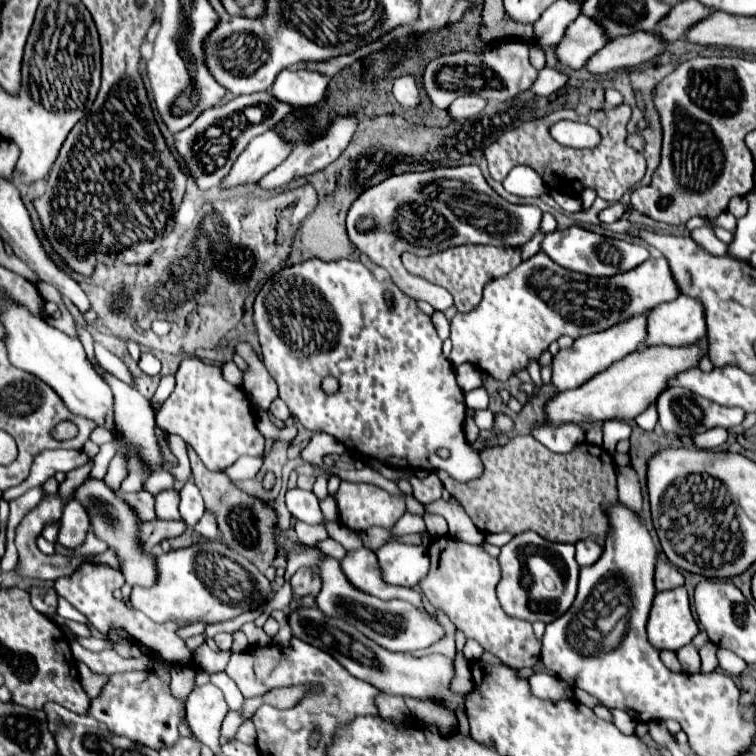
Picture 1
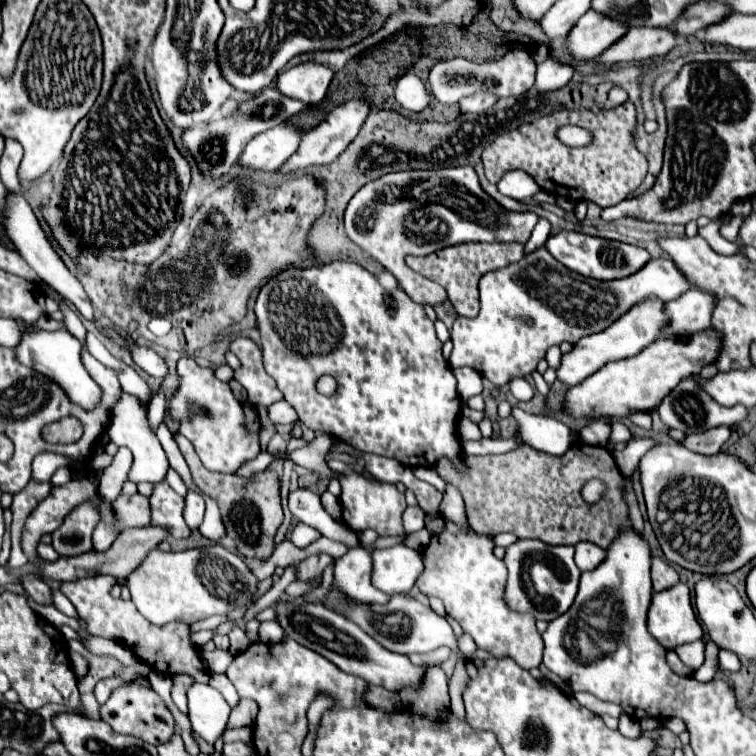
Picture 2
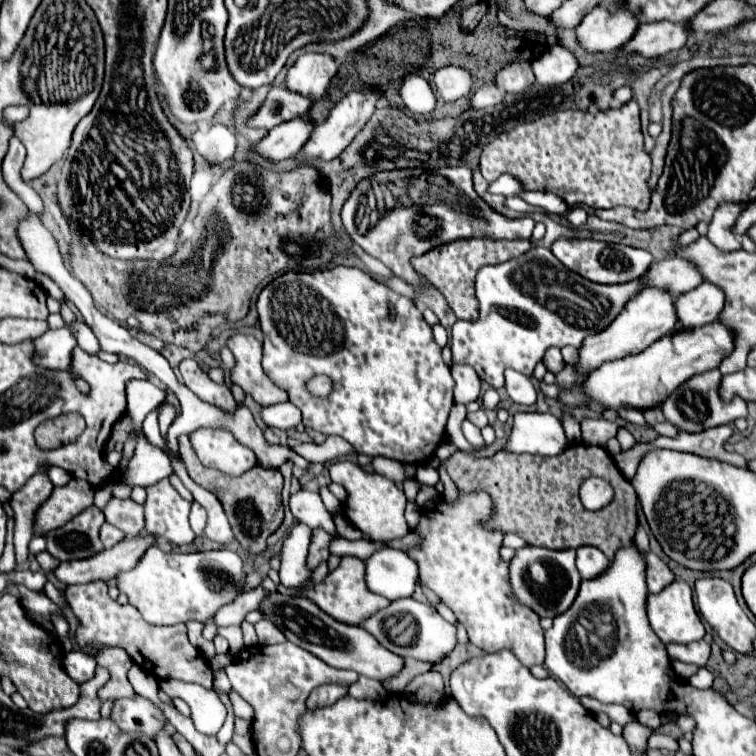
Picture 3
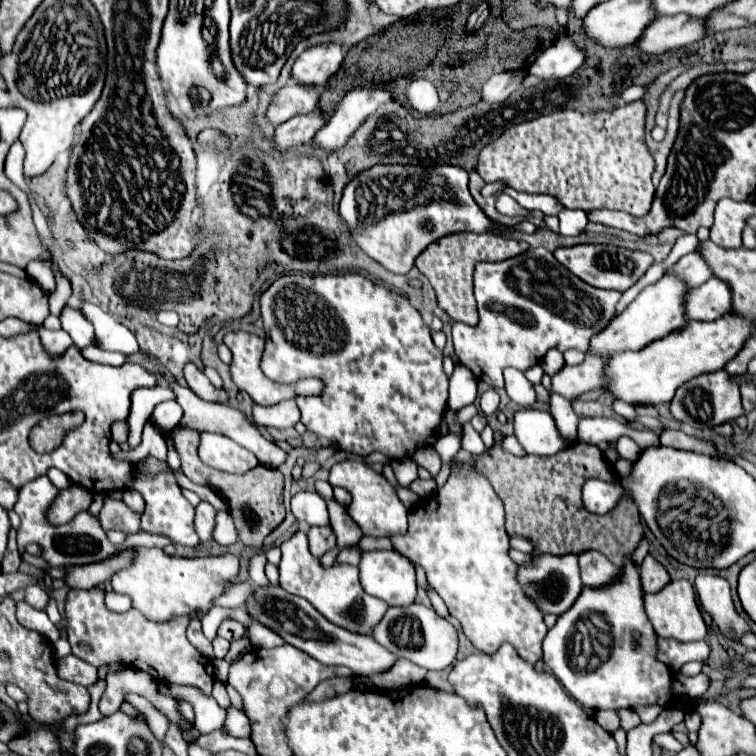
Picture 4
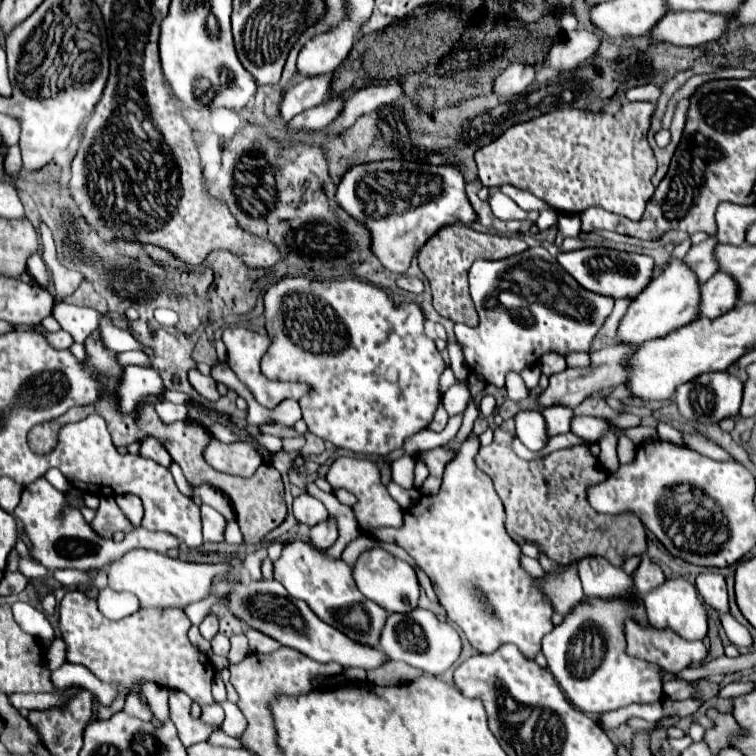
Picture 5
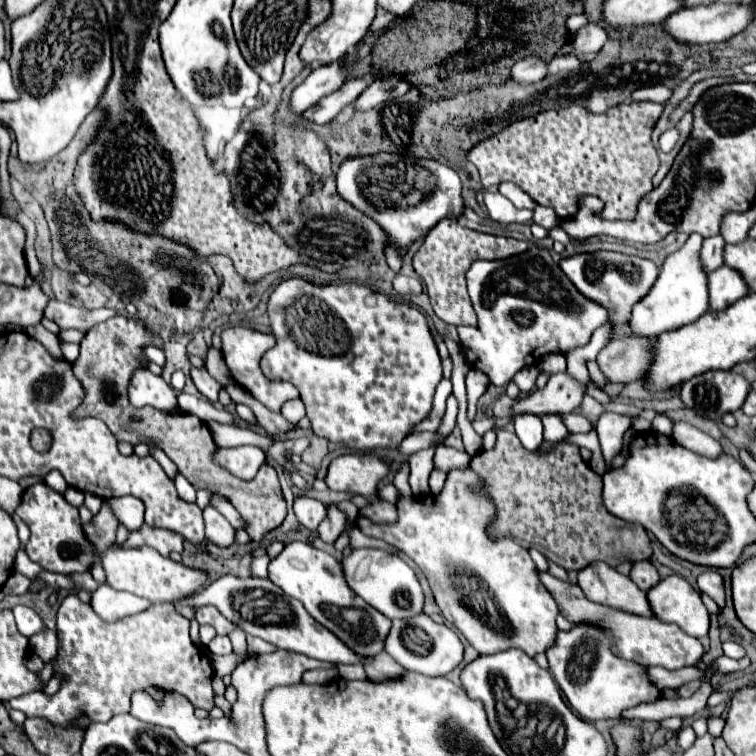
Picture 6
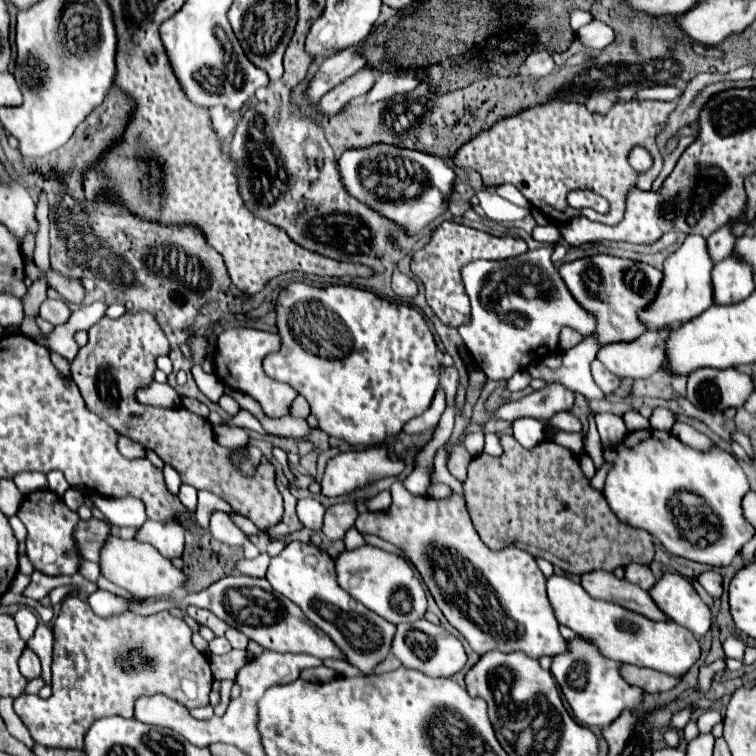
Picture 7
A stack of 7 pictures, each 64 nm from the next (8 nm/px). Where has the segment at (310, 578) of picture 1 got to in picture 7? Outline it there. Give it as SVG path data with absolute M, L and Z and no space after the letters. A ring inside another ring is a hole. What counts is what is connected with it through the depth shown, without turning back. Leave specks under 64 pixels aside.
M352 502L334 504L334 506L326 508L322 534L328 540L342 540L344 534L354 526L356 516L358 516L358 512L356 512L356 506Z

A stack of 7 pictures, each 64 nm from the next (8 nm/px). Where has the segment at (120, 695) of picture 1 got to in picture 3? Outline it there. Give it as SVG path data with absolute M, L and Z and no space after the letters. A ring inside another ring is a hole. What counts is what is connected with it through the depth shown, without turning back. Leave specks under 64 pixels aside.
M136 694L134 698L114 700L110 720L114 720L124 732L142 732L152 740L168 724L164 712L140 694Z

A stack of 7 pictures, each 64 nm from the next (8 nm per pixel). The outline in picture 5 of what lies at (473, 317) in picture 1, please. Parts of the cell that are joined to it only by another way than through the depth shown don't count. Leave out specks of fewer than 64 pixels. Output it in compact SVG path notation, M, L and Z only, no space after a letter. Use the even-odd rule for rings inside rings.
M710 238L710 240L702 242L702 244L696 244L696 246L692 246L692 250L684 258L688 268L692 268L692 272L698 276L700 284L704 284L708 278L712 278L718 272L716 260L712 256L716 244L718 242L714 238ZM536 246L506 260L476 260L470 268L470 296L476 304L480 324L472 328L457 323L454 334L466 366L498 388L504 386L508 372L522 372L546 352L558 352L562 356L576 350L588 352L594 336L614 308L614 298L582 288L556 258L546 260L542 252L548 250ZM502 284L508 286L506 292L516 294L516 298L510 298L512 302L490 300L502 294Z

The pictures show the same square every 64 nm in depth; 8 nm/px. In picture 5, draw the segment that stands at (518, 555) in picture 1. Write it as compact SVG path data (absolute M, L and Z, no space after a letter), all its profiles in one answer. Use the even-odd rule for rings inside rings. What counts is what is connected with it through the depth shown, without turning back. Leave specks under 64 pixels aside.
M576 562L562 564L556 572L546 572L544 578L536 578L536 588L550 600L554 612L562 616L584 598Z

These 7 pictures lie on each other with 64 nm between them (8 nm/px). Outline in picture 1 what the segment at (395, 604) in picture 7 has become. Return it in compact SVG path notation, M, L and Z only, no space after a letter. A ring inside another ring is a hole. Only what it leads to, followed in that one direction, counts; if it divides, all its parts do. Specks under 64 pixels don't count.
M386 542L376 550L376 556L388 584L416 586L430 568L426 544L410 546L402 542Z

